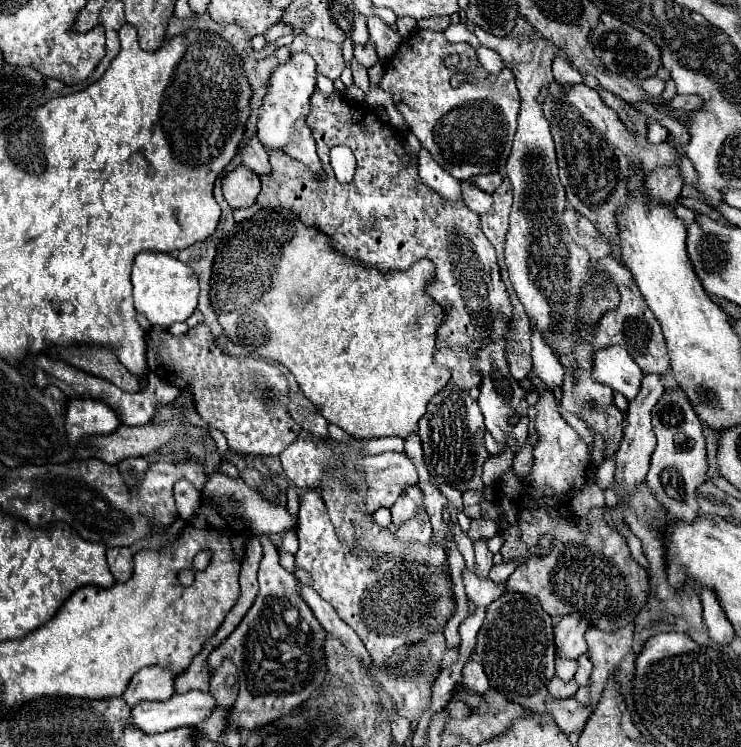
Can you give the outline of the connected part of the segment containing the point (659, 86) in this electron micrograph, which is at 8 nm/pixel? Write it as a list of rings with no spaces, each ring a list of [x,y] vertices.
[[[651,76],[651,78],[647,78],[647,80],[641,80],[639,86],[641,86],[643,90],[647,90],[649,96],[661,96],[661,92],[663,92],[663,80],[659,80],[659,78],[655,78],[655,76]]]

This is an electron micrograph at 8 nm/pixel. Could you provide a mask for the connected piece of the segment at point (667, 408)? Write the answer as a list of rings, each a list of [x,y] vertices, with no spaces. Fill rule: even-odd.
[[[663,394],[661,400],[651,410],[653,432],[657,438],[655,452],[651,454],[651,468],[647,478],[647,486],[657,496],[657,500],[665,506],[671,520],[691,522],[697,516],[697,500],[695,490],[707,478],[707,458],[705,458],[705,438],[701,436],[701,420],[693,412],[689,400],[683,394]],[[671,472],[671,478],[661,478]]]

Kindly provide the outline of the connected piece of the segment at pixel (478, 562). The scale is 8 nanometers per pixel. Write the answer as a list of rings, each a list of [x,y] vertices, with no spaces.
[[[485,540],[475,542],[475,574],[477,578],[485,580],[489,578],[489,572],[493,568],[493,554],[487,550]]]

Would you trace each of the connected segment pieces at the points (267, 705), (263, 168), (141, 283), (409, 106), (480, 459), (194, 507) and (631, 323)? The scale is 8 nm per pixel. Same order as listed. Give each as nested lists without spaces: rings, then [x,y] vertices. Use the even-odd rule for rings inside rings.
[[[259,536],[265,556],[259,564],[259,596],[255,598],[255,604],[245,614],[241,624],[233,630],[233,634],[209,654],[207,668],[213,672],[221,664],[223,656],[229,656],[239,672],[239,698],[227,716],[225,730],[257,730],[261,726],[267,726],[269,722],[289,714],[293,708],[297,708],[303,700],[307,700],[313,690],[323,682],[325,678],[325,662],[323,662],[323,638],[325,630],[309,610],[305,602],[301,602],[297,594],[297,578],[281,568],[279,554],[275,546],[269,542],[267,536]]]
[[[253,136],[247,146],[243,148],[241,152],[243,156],[243,164],[253,170],[257,176],[265,176],[265,174],[271,174],[271,166],[269,166],[269,158],[267,158],[267,152],[265,148],[261,146],[261,142],[257,140],[257,136]]]
[[[139,252],[133,262],[131,284],[133,284],[135,310],[143,314],[151,326],[161,326],[163,330],[167,330],[175,322],[185,322],[197,308],[199,296],[197,276],[189,266],[185,266],[171,254]]]
[[[417,30],[407,40],[401,42],[397,54],[385,64],[385,72],[379,80],[379,88],[393,94],[395,108],[403,114],[409,130],[413,136],[421,138],[421,148],[427,150],[437,164],[443,166],[453,178],[459,182],[469,180],[477,174],[493,174],[493,172],[505,172],[505,162],[511,150],[513,134],[517,128],[517,114],[519,114],[519,92],[515,86],[513,72],[505,66],[501,74],[493,76],[477,62],[475,50],[461,42],[461,44],[449,44],[443,38],[443,32],[431,32],[431,30]],[[449,54],[459,54],[461,60],[457,66],[447,66],[445,58]],[[457,70],[471,72],[469,82],[461,84],[459,88],[451,88],[449,78]]]
[[[451,388],[437,392],[429,402],[427,412],[419,420],[417,434],[423,442],[427,470],[435,478],[435,482],[453,486],[459,492],[485,488],[481,474],[483,474],[483,464],[489,458],[489,452],[483,442],[485,434],[483,414],[477,402],[467,392],[457,392]]]
[[[185,478],[177,480],[173,490],[175,490],[175,500],[177,500],[179,516],[185,522],[189,522],[195,516],[195,512],[199,510],[199,506],[201,506],[201,492]]]
[[[611,256],[607,258],[601,258],[597,260],[593,266],[593,272],[595,272],[595,286],[601,288],[607,278],[615,284],[621,300],[617,304],[617,308],[613,310],[607,310],[605,314],[601,314],[601,318],[591,324],[591,320],[587,320],[587,326],[589,328],[589,342],[595,350],[599,348],[605,348],[605,346],[625,346],[629,356],[641,366],[643,370],[643,376],[647,374],[657,374],[657,376],[665,376],[671,368],[669,368],[669,354],[667,354],[667,346],[665,346],[665,338],[663,338],[663,332],[661,332],[661,326],[659,322],[655,320],[653,312],[645,306],[645,300],[635,284],[635,280],[631,278],[629,270],[623,268],[617,260],[613,260]]]

